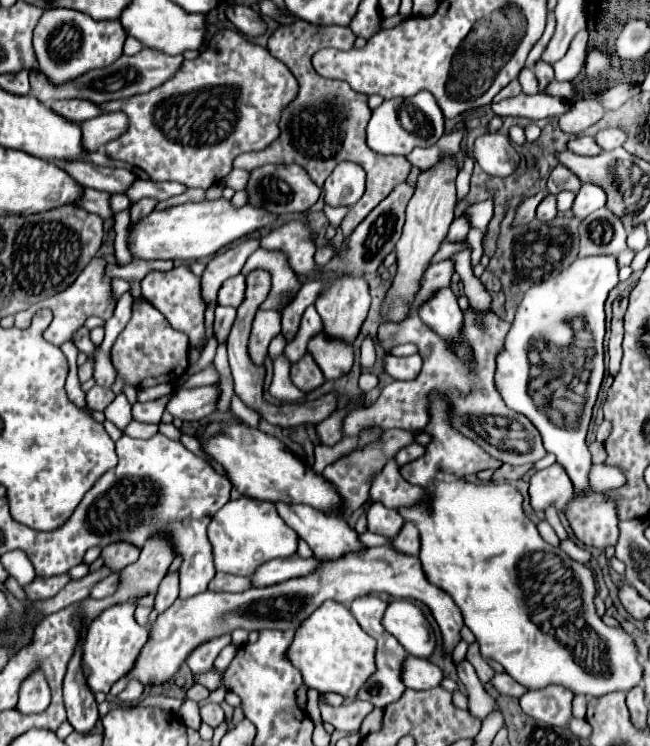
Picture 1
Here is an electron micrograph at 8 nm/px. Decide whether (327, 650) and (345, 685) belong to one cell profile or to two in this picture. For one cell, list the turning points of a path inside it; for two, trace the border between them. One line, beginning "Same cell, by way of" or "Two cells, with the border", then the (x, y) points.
Same cell, by way of (330, 671)

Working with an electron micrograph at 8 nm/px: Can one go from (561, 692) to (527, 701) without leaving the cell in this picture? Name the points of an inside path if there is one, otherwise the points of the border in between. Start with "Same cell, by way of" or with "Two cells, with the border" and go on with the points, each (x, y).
Same cell, by way of (544, 694)

